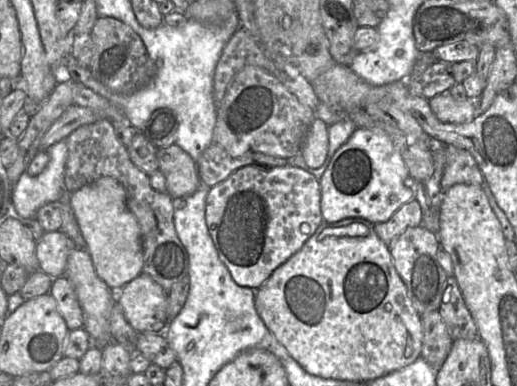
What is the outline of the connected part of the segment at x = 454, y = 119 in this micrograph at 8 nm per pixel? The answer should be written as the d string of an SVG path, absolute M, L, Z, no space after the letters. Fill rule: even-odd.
M450 92L441 93L429 100L429 105L442 123L465 124L477 117L476 101L454 99Z

